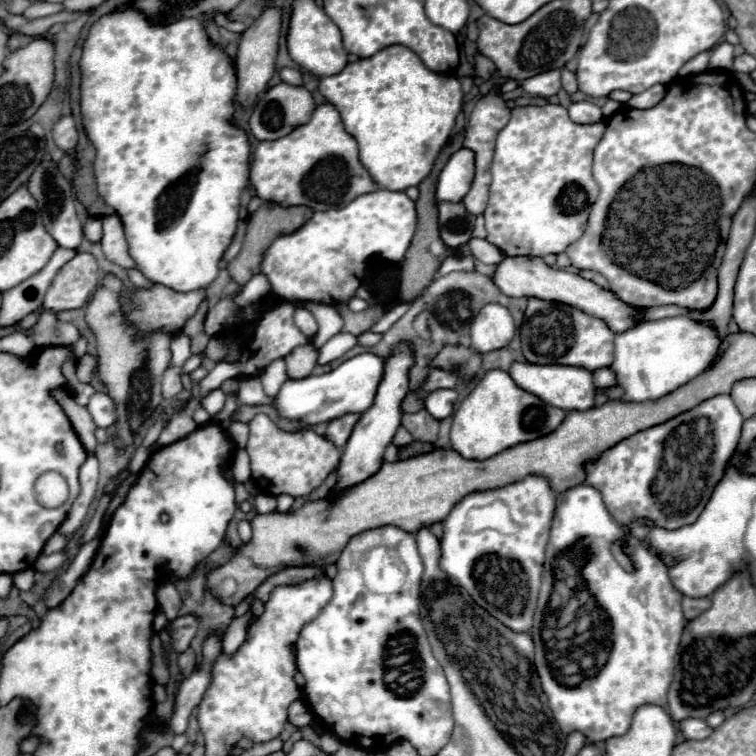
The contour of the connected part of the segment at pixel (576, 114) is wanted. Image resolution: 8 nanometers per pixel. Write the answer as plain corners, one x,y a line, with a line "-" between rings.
580,101
580,103
572,103
568,107
568,113
570,113
570,119
574,123
598,123
604,119
602,115
602,109
596,107
594,103
588,103
588,101

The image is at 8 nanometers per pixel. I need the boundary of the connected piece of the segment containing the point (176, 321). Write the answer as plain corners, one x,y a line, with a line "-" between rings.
154,285
150,291
136,293
136,309
126,313
126,319
132,321
140,331
154,331
158,327
166,329
168,333
180,331
184,321
192,317
198,305
204,299
204,291
190,291
178,293
164,285

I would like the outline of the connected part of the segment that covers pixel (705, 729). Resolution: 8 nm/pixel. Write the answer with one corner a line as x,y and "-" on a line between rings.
684,719
680,723
682,733
686,739
706,739
712,735
712,727
704,719

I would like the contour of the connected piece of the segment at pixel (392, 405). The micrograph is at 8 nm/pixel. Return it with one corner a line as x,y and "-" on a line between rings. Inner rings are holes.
400,345
396,349
396,353
392,353
386,359
384,379
378,387
376,401
368,411
362,413
360,421
354,425
354,431
342,451
338,467
336,467
336,485
330,489
328,495
334,495
334,491
342,491
342,487
354,487
354,483
362,483
362,479
368,479
370,475
374,475
374,471
378,471
378,467
382,465
384,451
390,445
392,437
396,435
396,429
400,427
400,419
402,419
400,401
408,393
408,369
412,367
412,363
414,363
414,359
408,351
408,345

